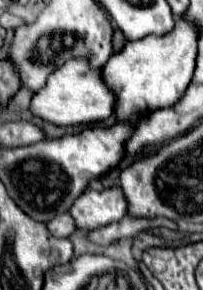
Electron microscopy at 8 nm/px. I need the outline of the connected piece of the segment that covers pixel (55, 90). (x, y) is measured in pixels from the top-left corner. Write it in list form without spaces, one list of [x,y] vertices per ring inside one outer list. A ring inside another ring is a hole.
[[[68,59],[50,77],[44,89],[36,91],[30,111],[54,125],[82,125],[104,121],[112,115],[114,93],[102,77],[102,69],[92,69],[88,59]]]

